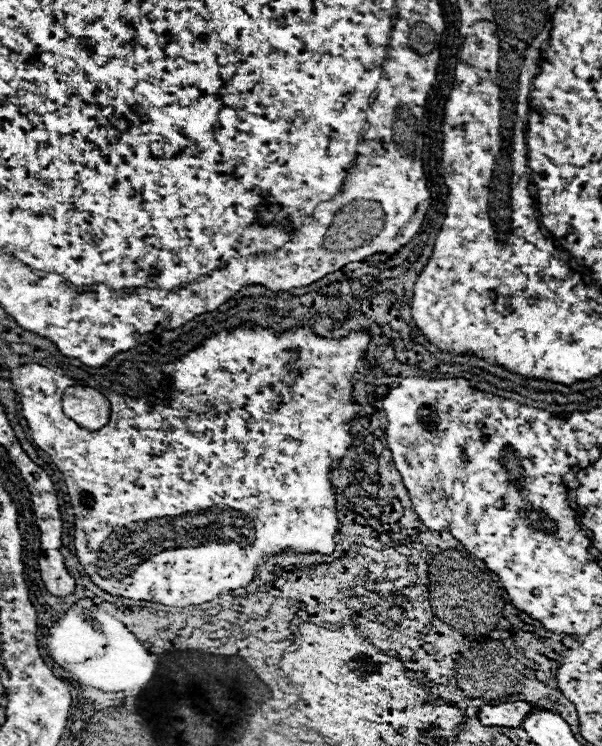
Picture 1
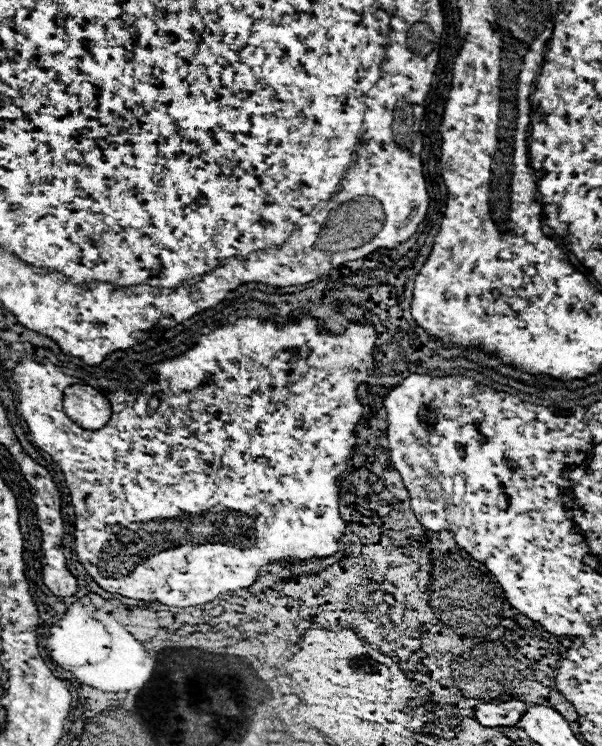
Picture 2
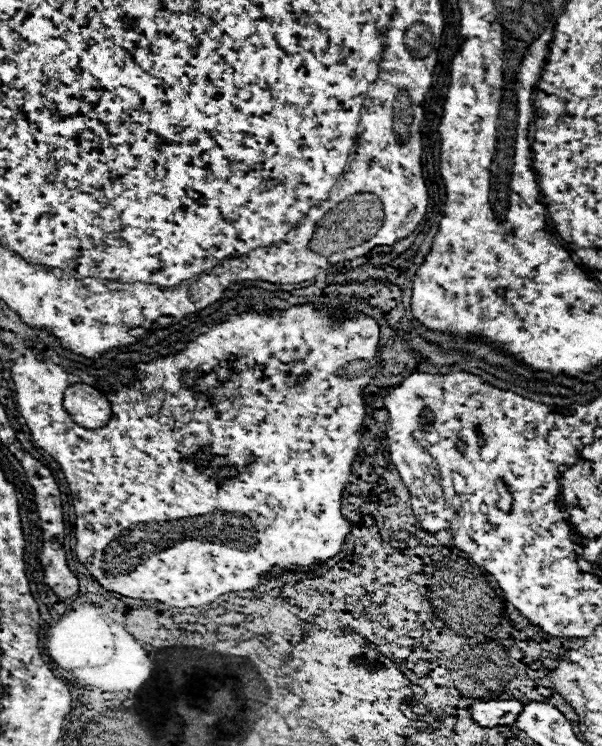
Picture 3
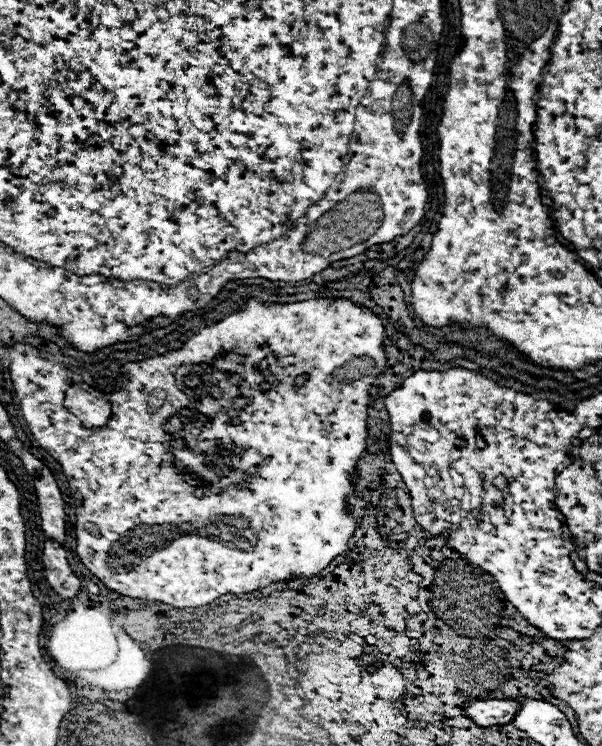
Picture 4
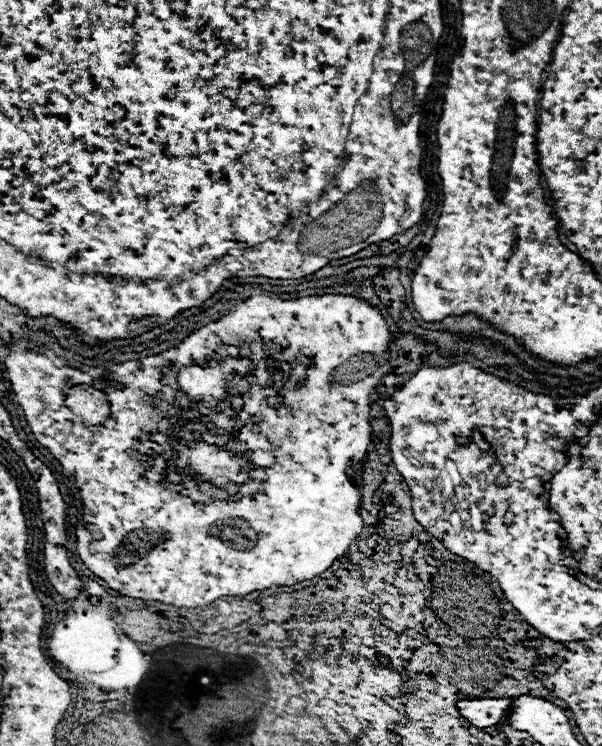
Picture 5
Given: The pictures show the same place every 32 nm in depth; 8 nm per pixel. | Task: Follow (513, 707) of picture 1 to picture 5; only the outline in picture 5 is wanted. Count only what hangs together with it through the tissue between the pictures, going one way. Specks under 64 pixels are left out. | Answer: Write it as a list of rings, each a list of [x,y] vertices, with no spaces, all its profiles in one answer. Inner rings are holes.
[[[476,698],[458,702],[458,708],[468,722],[472,722],[478,728],[488,728],[494,724],[504,724],[510,704],[512,702],[504,698]]]

